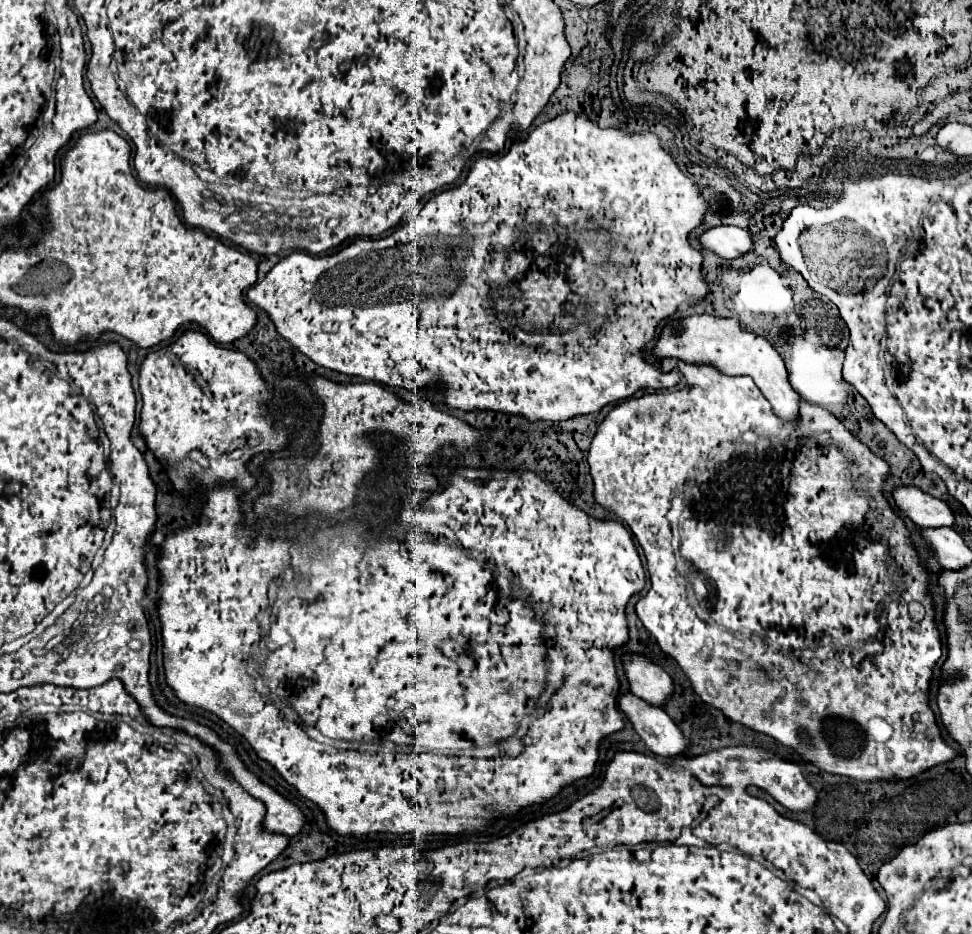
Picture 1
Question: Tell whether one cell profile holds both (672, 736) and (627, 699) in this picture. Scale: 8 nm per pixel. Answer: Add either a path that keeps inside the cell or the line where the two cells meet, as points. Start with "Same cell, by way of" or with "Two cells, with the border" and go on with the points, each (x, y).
Same cell, by way of (653, 718)

